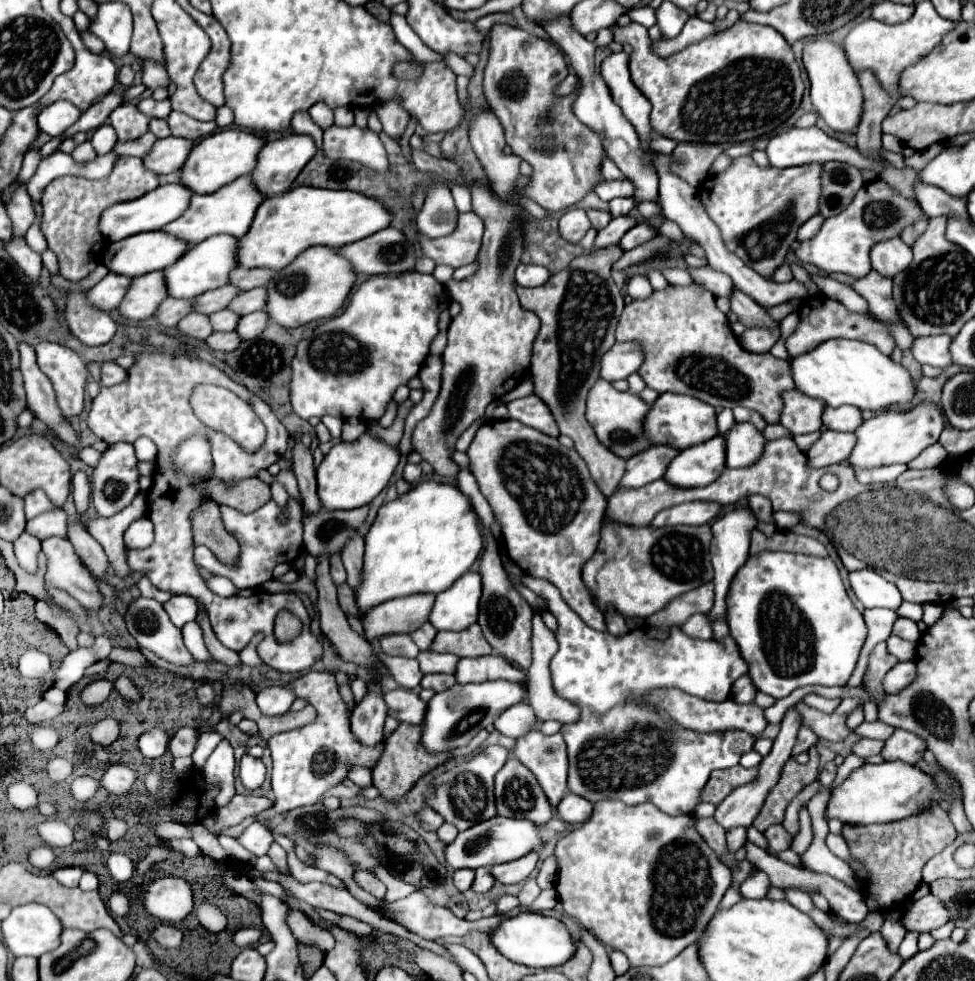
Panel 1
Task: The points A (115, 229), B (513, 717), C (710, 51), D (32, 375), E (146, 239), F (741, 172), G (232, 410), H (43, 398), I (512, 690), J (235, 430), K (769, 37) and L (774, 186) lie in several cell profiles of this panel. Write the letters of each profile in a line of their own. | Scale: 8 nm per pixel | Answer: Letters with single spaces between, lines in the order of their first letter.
A
B
C K
D H
E
F L
G J
I

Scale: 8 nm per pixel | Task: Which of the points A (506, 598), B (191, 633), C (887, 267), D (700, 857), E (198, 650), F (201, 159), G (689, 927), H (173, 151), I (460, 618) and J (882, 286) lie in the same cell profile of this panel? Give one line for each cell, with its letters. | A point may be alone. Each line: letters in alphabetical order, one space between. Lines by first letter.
A
B E
C
D G
F
H
I
J

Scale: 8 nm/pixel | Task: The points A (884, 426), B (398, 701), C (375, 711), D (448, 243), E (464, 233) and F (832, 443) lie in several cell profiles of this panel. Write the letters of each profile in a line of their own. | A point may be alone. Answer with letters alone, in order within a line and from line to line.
A
B
C
D E
F

